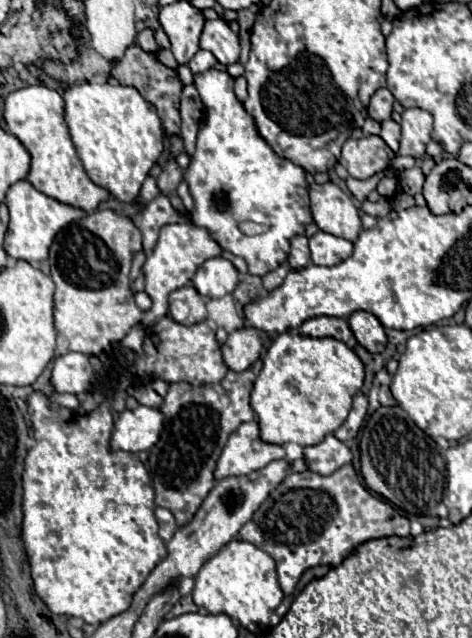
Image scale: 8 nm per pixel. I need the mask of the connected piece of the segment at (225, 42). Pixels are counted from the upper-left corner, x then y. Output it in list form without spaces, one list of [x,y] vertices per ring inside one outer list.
[[[222,18],[216,20],[206,20],[202,36],[200,36],[200,48],[210,50],[218,62],[222,64],[232,64],[240,56],[240,42],[238,36],[230,30],[228,22]]]

